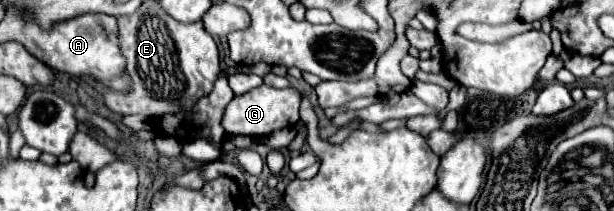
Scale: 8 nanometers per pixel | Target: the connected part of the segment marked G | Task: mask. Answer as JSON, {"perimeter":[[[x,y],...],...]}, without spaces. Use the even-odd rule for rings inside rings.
{"perimeter":[[[258,86],[254,90],[250,90],[248,94],[242,96],[234,96],[232,102],[228,104],[224,118],[222,118],[222,126],[226,130],[226,134],[242,134],[242,136],[258,136],[264,138],[276,130],[282,128],[292,128],[300,116],[298,116],[298,108],[300,108],[300,92],[296,88],[272,88],[272,86]]]}

